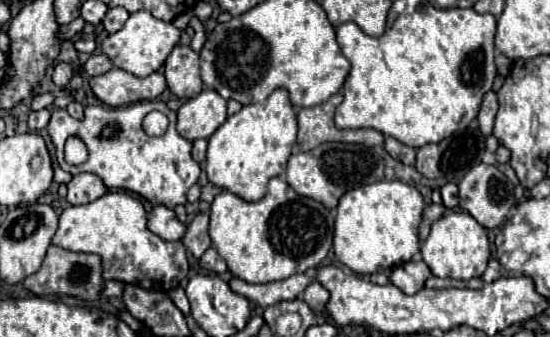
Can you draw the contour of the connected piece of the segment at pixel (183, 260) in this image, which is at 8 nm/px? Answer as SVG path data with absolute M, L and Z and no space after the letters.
M105 193L103 197L77 207L67 207L59 215L59 229L53 243L83 253L97 253L103 259L103 277L139 285L149 291L171 291L189 273L189 261L181 243L163 241L147 229L143 205L129 193Z

